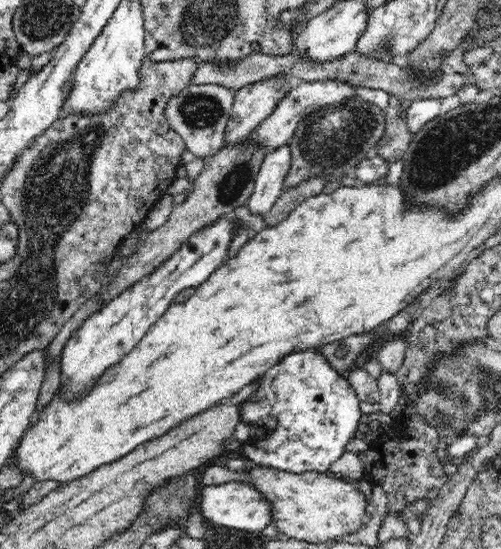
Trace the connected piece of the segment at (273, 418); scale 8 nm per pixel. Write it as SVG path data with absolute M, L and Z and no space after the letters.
M306 348L306 350L300 352L290 352L288 356L282 356L282 360L278 362L278 364L274 364L270 370L266 370L266 374L260 379L263 379L263 381L258 390L247 400L244 400L244 402L240 404L240 410L238 410L240 411L240 422L251 422L251 424L263 426L265 436L267 436L265 439L248 439L243 442L242 448L244 449L245 455L249 458L248 461L251 464L259 464L260 466L272 467L296 474L310 471L319 473L328 472L330 465L336 462L336 460L346 452L346 446L350 444L350 440L354 440L356 431L358 430L358 424L360 424L360 416L362 416L360 407L358 407L360 400L350 383L348 383L345 374L334 370L330 364L328 364L328 361L319 353L319 349Z

